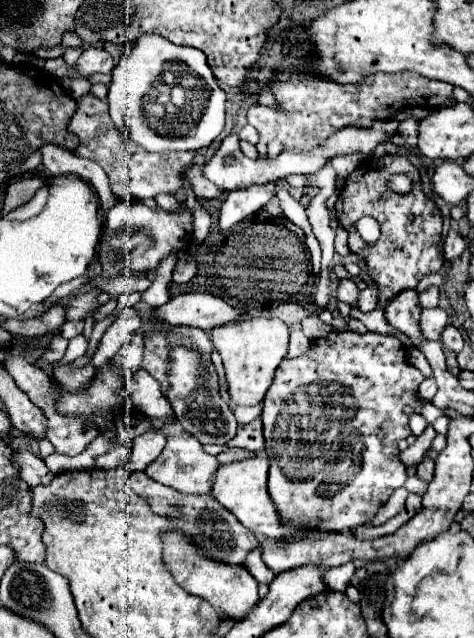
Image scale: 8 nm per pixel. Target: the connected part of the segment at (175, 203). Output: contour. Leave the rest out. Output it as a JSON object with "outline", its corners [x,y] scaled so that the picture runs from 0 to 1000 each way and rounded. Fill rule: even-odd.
{"outline":[[[338,306],[338,309],[329,309],[329,318],[333,318],[346,331],[376,331],[380,321],[384,321],[367,306]]]}

